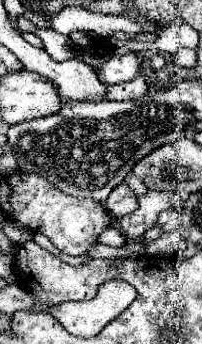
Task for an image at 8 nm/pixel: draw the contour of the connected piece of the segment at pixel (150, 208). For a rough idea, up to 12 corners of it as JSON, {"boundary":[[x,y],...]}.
{"boundary":[[146,191],[138,209],[120,219],[122,233],[142,237],[160,211],[182,209],[174,193]]}

